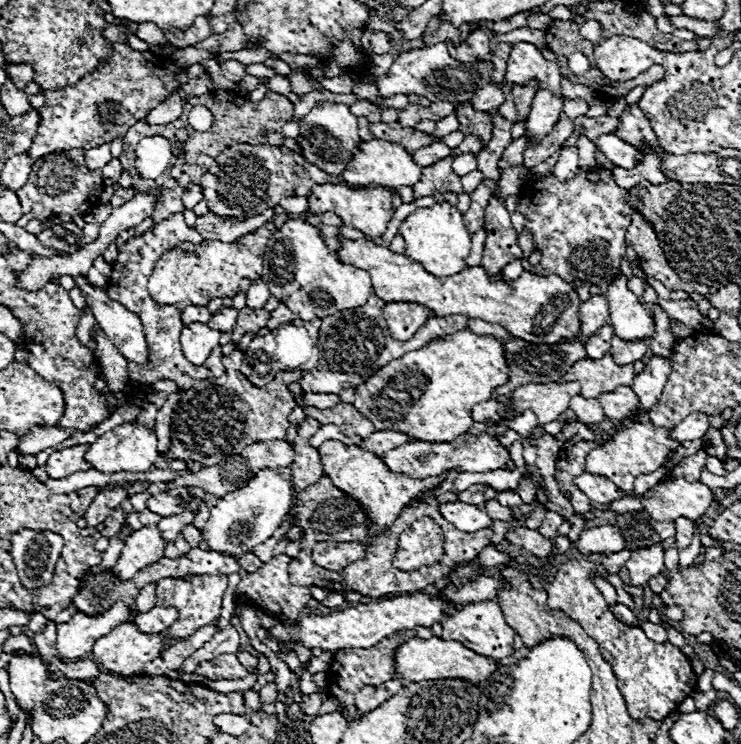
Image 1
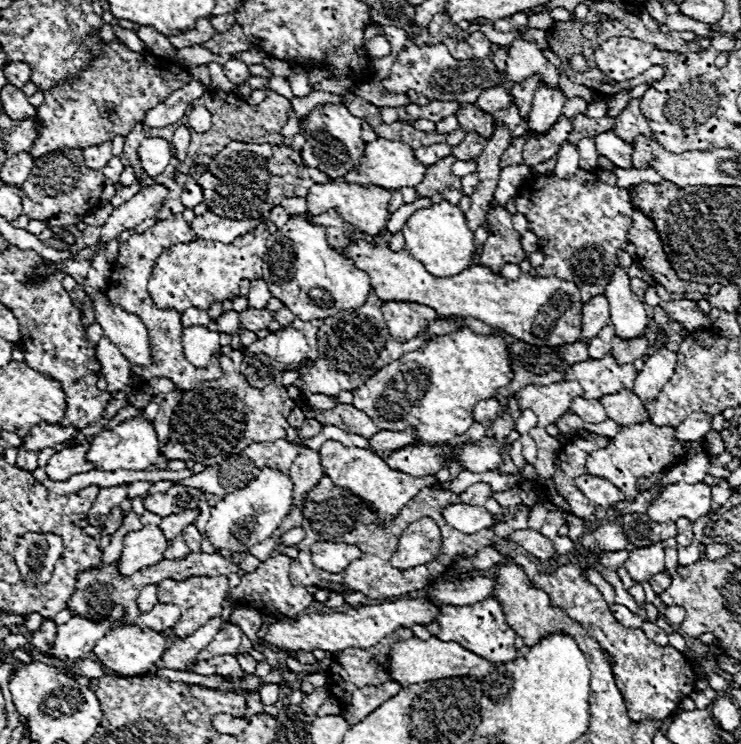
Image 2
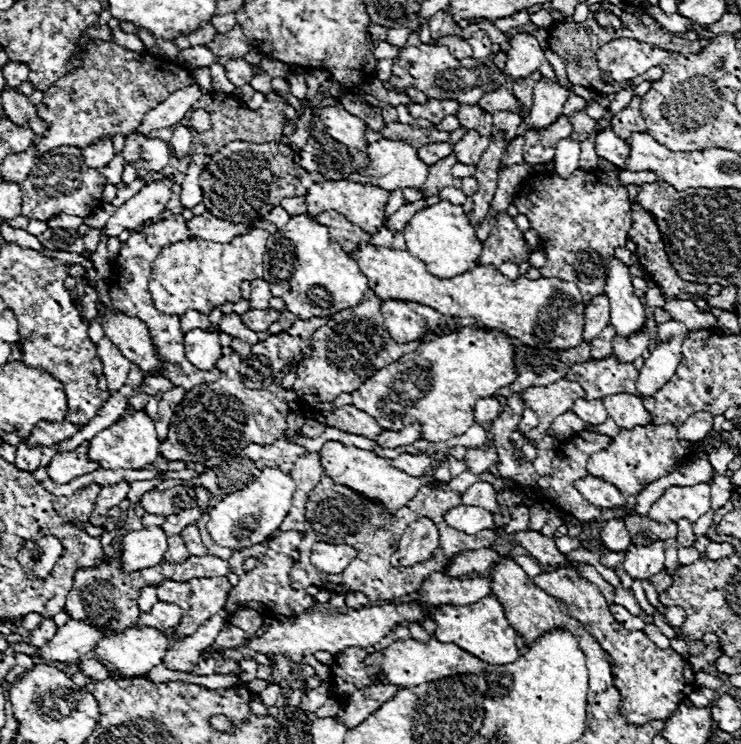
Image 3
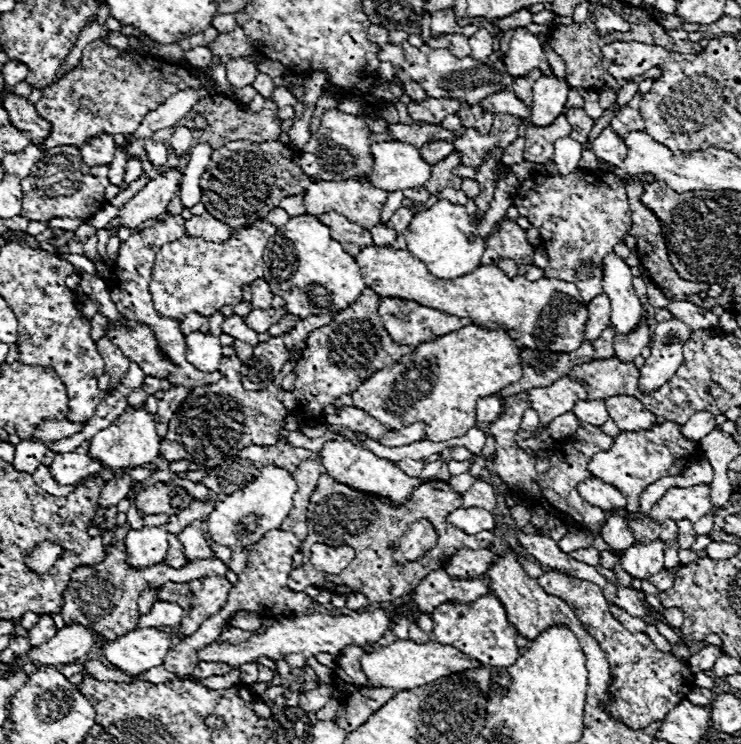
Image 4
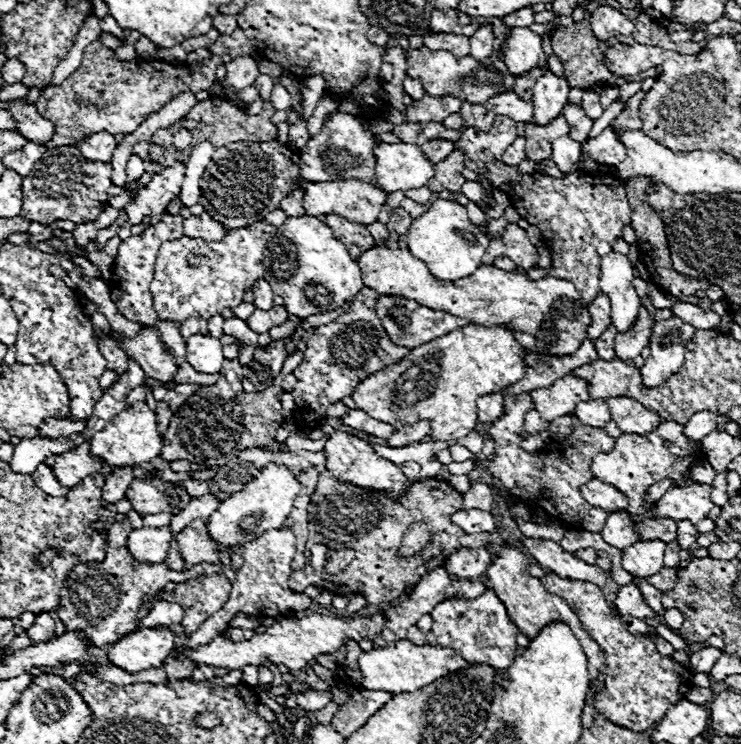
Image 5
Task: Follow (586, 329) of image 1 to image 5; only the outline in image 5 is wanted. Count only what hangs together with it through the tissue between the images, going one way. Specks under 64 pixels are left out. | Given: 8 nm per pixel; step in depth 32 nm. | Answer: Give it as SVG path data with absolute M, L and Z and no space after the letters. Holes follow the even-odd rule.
M600 294L588 304L588 310L592 310L592 326L588 328L588 338L596 340L602 336L602 332L612 324L612 310L608 296Z

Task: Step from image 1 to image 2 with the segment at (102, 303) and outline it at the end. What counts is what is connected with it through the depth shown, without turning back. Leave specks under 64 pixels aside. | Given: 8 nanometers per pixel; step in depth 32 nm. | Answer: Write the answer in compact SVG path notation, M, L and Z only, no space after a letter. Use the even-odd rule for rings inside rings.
M100 292L94 296L96 322L102 326L104 336L136 366L152 366L152 348L148 340L148 330L138 316L132 316L112 302L108 302Z

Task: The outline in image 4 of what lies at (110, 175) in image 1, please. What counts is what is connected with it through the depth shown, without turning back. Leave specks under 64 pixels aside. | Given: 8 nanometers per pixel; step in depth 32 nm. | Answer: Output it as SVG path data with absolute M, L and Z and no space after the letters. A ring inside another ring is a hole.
M126 144L122 148L118 148L114 152L114 160L110 162L110 182L116 184L116 186L122 186L124 184L124 168L126 168L126 162L128 162L128 156L126 156Z

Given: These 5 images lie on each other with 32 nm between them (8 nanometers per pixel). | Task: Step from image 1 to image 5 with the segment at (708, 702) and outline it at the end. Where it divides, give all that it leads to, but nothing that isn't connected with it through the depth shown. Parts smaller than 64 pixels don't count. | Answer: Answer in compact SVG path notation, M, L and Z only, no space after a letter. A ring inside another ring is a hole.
M692 686L692 690L684 696L686 700L694 702L694 704L700 704L700 706L706 706L710 700L712 700L712 690L710 688L700 688L700 686Z

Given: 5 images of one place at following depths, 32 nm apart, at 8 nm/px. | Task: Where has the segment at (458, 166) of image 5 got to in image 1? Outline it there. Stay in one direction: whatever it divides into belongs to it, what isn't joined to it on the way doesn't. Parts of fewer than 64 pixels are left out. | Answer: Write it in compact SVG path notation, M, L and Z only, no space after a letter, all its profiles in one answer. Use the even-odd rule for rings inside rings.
M448 156L440 162L424 168L420 182L414 186L416 198L432 196L432 194L444 194L448 190L462 194L464 190L462 190L462 184L460 184L460 176L456 176L452 172L452 162L454 162L454 158Z

